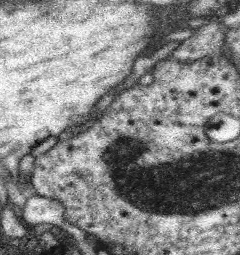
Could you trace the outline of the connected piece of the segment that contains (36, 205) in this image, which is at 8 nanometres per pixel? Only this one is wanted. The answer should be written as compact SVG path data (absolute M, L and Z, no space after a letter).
M27 193L23 207L19 209L18 216L22 223L28 227L49 223L55 228L61 228L64 222L63 206L53 199L41 197L35 193Z

